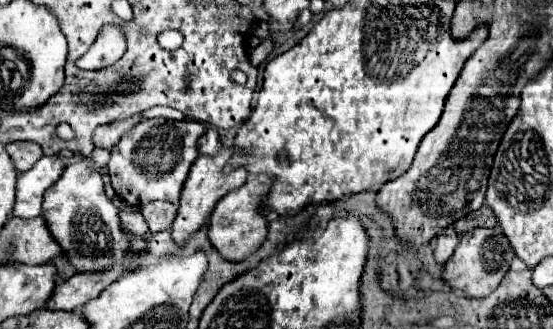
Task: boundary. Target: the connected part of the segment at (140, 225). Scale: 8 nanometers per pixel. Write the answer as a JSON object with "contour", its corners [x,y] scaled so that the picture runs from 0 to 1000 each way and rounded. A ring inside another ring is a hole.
{"contour":[[[230,632],[219,638],[219,687],[222,687],[222,699],[237,705],[241,717],[259,717],[269,699],[262,663],[251,644],[248,650],[244,644],[233,644]]]}

